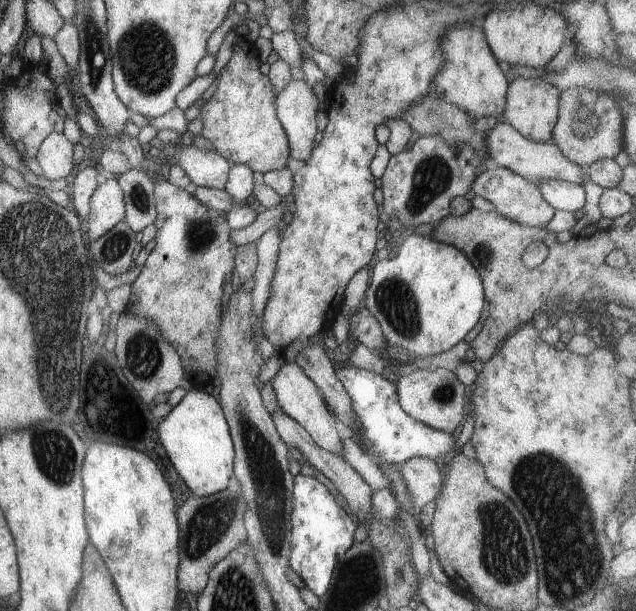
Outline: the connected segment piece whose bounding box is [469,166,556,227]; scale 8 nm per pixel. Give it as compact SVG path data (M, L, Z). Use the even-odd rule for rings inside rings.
M494 166L486 168L471 182L469 190L489 200L495 207L496 214L525 227L544 227L556 212L541 198L540 191L534 183L505 168Z

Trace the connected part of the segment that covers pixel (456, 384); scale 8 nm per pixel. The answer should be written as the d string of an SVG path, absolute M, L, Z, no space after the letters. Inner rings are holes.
M421 367L397 380L397 397L400 408L410 418L443 433L451 434L463 418L463 406L468 397L467 388L456 378L453 372L437 368L433 372Z

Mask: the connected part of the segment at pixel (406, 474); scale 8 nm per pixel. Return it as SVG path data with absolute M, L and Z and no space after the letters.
M413 457L401 464L401 480L411 498L411 515L417 518L421 508L434 501L441 488L443 469L435 465L435 460L424 457Z

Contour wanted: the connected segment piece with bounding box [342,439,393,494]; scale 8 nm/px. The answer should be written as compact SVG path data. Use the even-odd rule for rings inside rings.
M345 439L343 442L343 456L345 460L356 472L361 479L369 486L370 490L387 490L393 494L391 482L383 476L383 472L379 470L379 466L373 463L369 456L353 442L351 439Z

